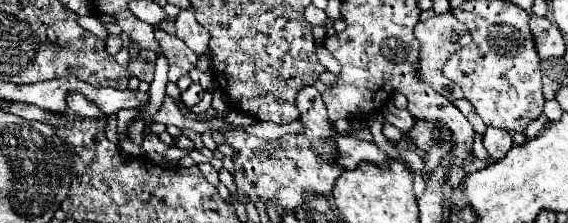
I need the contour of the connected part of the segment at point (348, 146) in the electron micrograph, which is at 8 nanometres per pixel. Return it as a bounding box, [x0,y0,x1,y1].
[334,134,390,170]

